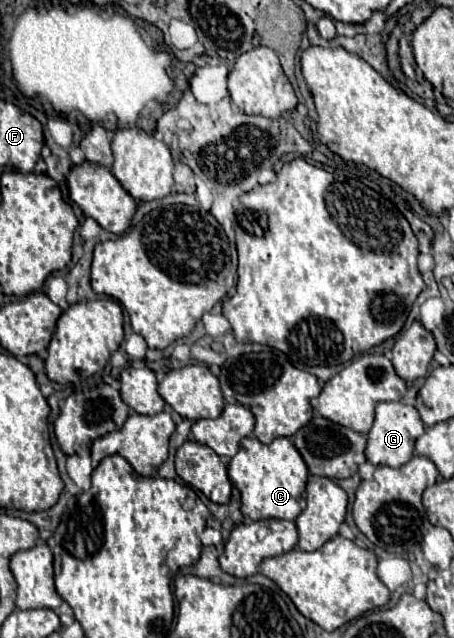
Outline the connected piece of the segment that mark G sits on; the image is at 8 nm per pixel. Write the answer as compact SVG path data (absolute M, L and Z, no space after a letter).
M380 402L376 404L376 418L374 426L368 432L368 444L366 444L366 460L372 466L390 466L398 468L412 460L414 456L414 442L424 434L424 424L418 416L418 410L410 404L402 402Z

